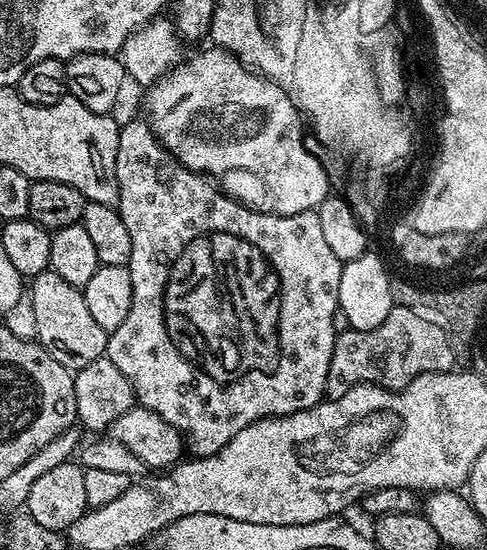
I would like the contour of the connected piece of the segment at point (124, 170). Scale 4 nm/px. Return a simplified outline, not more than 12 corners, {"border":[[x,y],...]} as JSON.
{"border":[[119,128],[136,404],[222,449],[325,397],[343,262]]}

